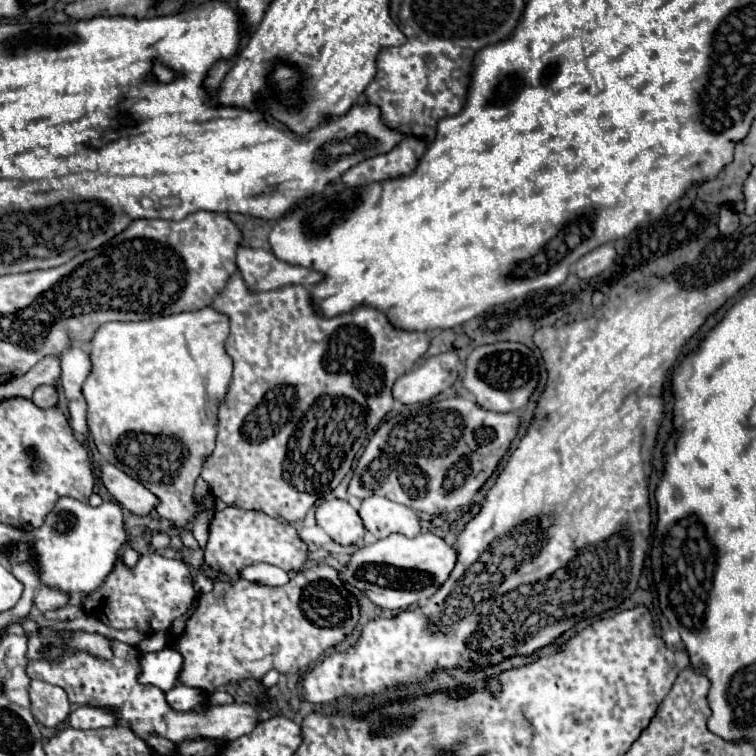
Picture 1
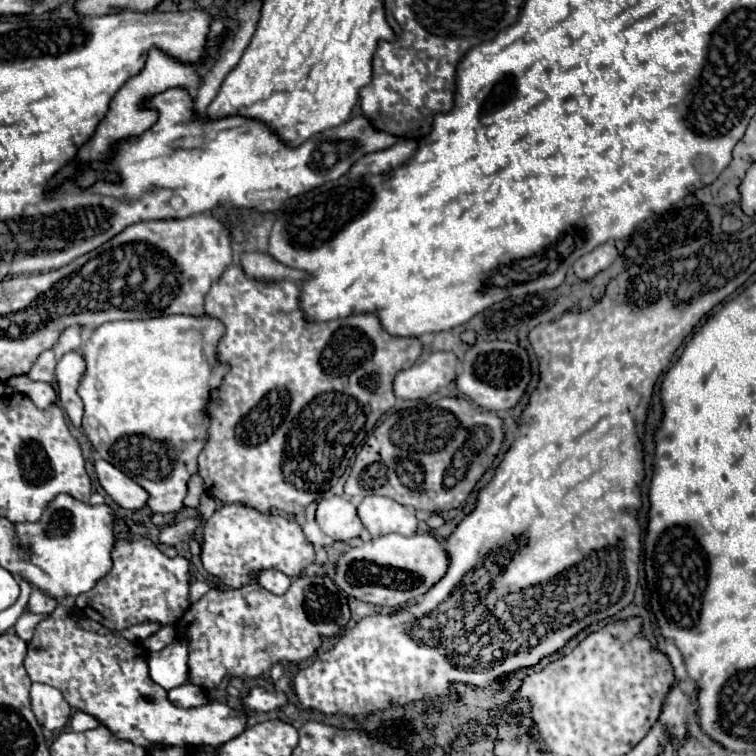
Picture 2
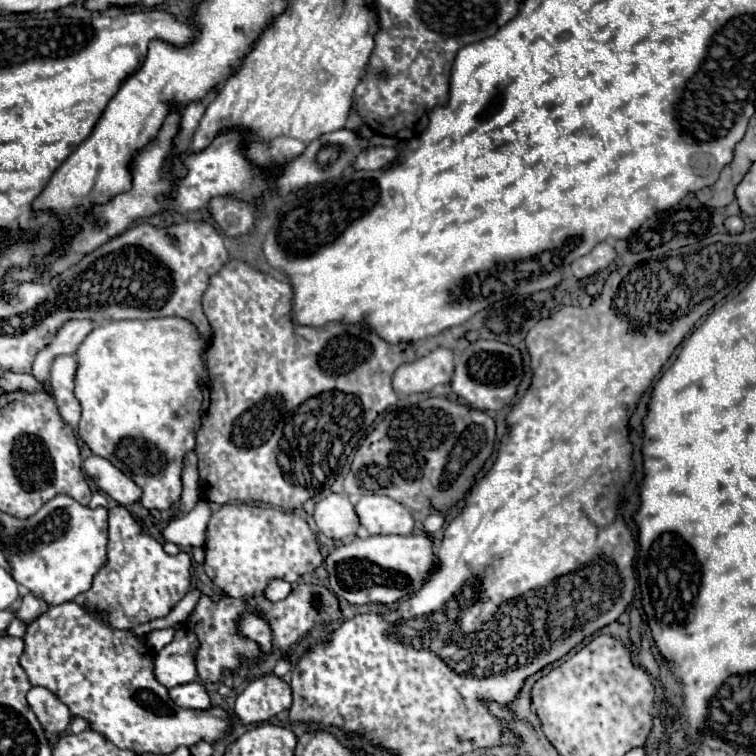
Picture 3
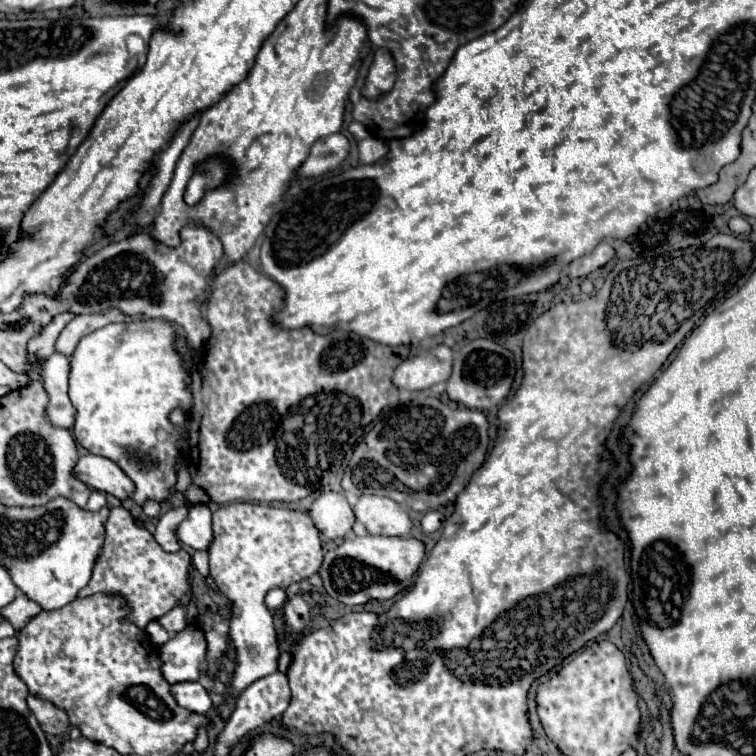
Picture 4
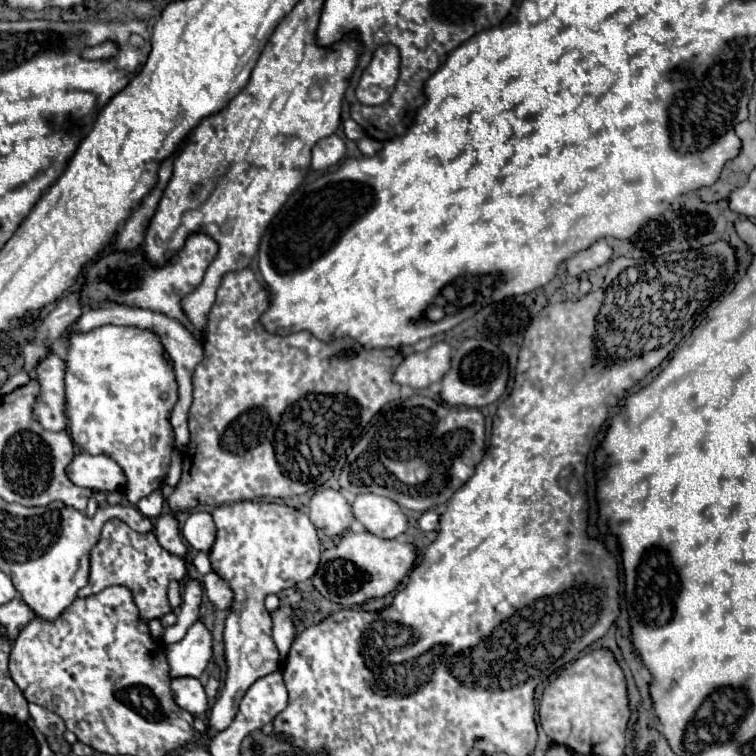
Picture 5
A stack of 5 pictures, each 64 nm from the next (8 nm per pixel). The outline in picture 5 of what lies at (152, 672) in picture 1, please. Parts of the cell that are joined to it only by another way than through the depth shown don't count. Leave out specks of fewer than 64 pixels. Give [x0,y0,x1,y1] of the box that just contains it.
[164,622,212,678]

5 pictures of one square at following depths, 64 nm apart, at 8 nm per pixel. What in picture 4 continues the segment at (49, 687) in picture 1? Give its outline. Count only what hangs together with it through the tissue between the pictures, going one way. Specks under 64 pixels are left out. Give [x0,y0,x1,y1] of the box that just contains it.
[28,694,70,734]

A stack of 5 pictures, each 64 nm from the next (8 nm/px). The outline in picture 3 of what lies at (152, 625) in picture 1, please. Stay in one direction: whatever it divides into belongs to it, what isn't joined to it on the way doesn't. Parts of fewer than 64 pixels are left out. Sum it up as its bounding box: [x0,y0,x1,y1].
[74,506,190,630]

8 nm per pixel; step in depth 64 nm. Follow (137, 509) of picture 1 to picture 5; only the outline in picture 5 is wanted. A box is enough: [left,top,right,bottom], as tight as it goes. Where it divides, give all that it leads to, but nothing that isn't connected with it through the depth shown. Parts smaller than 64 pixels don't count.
[68,452,126,492]

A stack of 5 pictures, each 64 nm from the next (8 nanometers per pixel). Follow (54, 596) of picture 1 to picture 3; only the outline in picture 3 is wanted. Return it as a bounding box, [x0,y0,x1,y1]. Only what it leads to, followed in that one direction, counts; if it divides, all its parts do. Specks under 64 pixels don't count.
[16,592,50,622]

